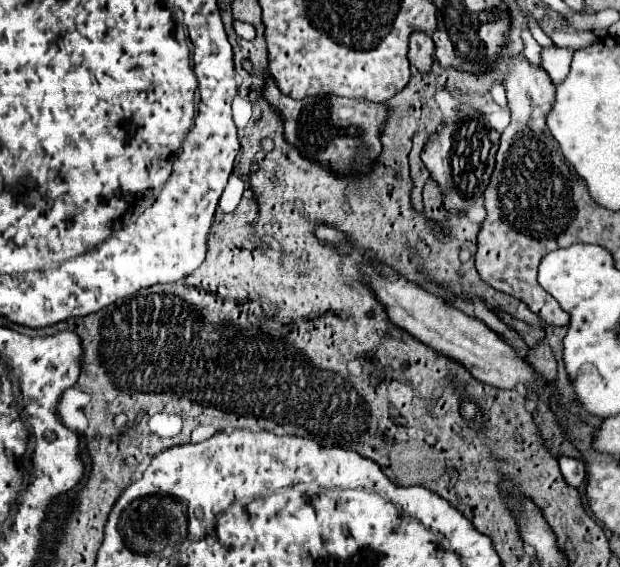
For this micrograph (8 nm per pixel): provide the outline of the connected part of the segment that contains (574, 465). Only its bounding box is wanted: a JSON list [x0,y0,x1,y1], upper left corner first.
[558,457,586,489]

